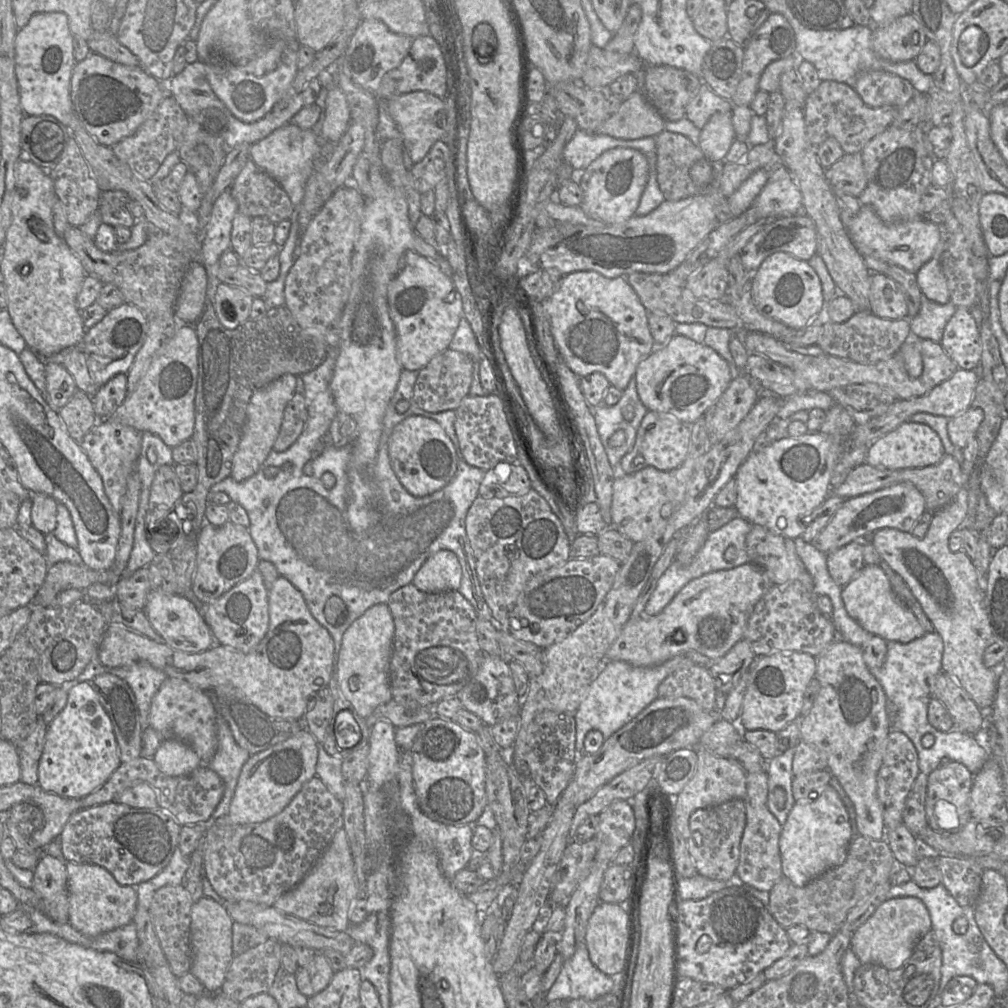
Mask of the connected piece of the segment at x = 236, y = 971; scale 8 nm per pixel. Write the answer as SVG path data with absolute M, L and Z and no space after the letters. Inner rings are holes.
M274 939L235 955L220 991L239 1003L266 993L282 968L281 959L282 944Z

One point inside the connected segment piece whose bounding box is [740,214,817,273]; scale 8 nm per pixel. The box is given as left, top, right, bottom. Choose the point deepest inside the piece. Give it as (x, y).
(796, 235)

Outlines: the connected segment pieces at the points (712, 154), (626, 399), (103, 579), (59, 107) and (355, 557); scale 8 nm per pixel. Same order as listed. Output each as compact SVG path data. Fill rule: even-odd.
M714 114L701 130L699 147L711 160L722 161L736 140L730 114Z
M634 378L622 391L621 399L615 405L605 406L601 403L592 408L599 437L613 470L615 465L620 464L622 457L632 449L637 430L647 412L647 408L639 399ZM618 430L625 432L626 440L621 446L613 447L609 440Z
M66 561L57 562L49 566L46 579L31 607L52 607L55 597L64 590L85 591L92 584L114 584L121 577L122 575L112 573L111 569L98 571L87 565L75 565Z
M63 12L35 14L15 37L15 75L20 105L27 115L50 115L75 131L77 117L70 98L70 80L76 61L68 18Z
M327 345L327 356L324 362L316 369L301 375L308 419L303 432L295 443L284 452L272 450L252 477L237 482L229 476L213 485L207 495L207 505L211 504L210 499L215 493L224 492L231 501L240 504L246 510L250 520L248 530L257 547L260 560L274 564L280 576L289 580L302 593L312 616L331 634L335 644L336 660L343 635L348 627L367 609L377 604L387 603L392 593L403 586L412 584L416 573L424 562L440 550L454 552L459 560L462 579L458 592L470 602L478 618L493 621L491 610L481 591L475 558L465 530L467 512L479 495L479 487L487 470L471 466L465 461L454 428L455 410L431 413L422 410L415 403L413 390L418 376L416 371L402 370L401 372L397 388L385 412L377 457L369 473L369 481L378 492L378 511L381 513L382 519L364 533L356 533L349 526L347 519L349 484L347 471L351 459L351 449L350 446L333 447L331 438L327 435L331 422L339 413L330 389L338 355L339 347ZM413 415L431 418L439 423L452 441L457 455L457 469L451 481L442 489L424 497L415 497L403 487L392 469L388 454L389 440L394 427ZM270 467L279 469L273 478L266 476L266 471ZM325 473L331 473L336 478L332 488L326 487L322 481L322 476ZM332 596L337 596L343 601L343 605L337 607L333 614L335 619L332 620L335 624L328 622L324 615L325 604Z

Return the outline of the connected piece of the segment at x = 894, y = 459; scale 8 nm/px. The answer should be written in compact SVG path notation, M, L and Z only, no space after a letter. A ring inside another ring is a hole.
M905 421L869 445L866 464L886 469L922 468L938 463L944 455L946 454L941 439L931 427Z

